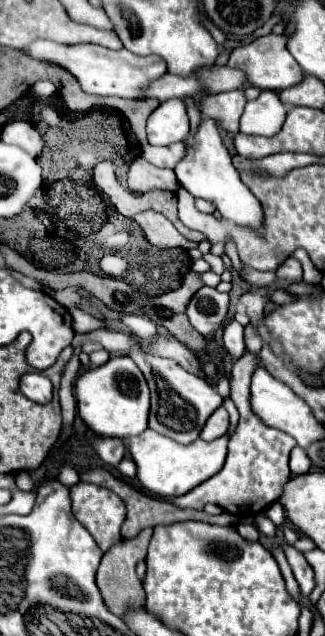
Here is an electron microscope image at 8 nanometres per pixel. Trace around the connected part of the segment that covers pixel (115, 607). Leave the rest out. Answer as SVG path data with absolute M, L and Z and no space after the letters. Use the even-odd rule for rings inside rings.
M144 529L144 531L140 531L138 537L120 541L114 547L110 547L110 551L106 551L100 561L100 567L96 573L96 585L104 597L106 607L118 617L124 617L132 609L146 609L144 589L136 577L136 565L146 559L146 549L148 549L150 539L152 539L152 529Z

